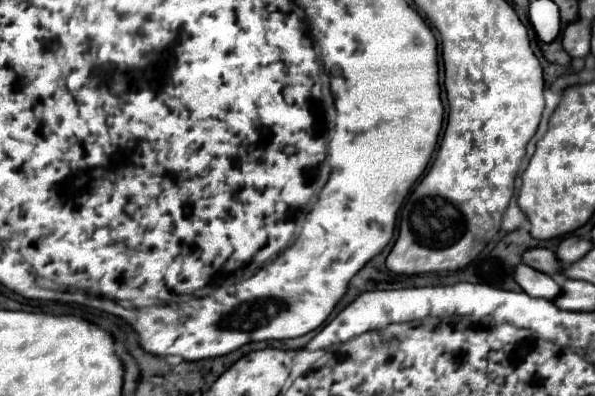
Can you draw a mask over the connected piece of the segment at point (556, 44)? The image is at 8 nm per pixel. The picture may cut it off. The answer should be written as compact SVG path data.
M555 39L553 43L549 43L549 45L541 45L541 51L543 51L543 55L551 61L551 63L559 63L559 65L569 65L569 61L571 61L571 57L563 51L563 47L561 47L561 39Z

